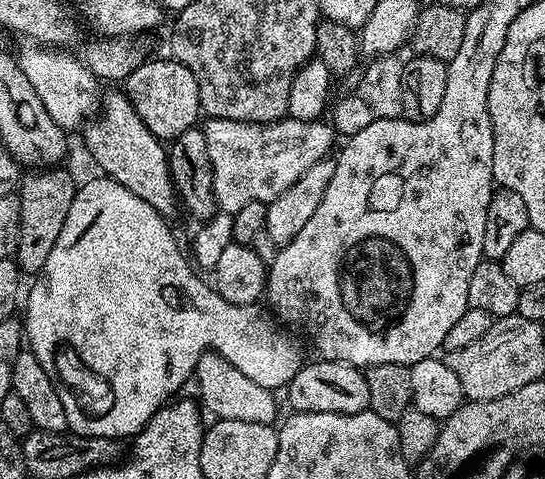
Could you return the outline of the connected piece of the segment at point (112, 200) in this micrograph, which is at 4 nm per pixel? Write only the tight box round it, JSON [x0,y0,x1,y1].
[23,177,303,440]

